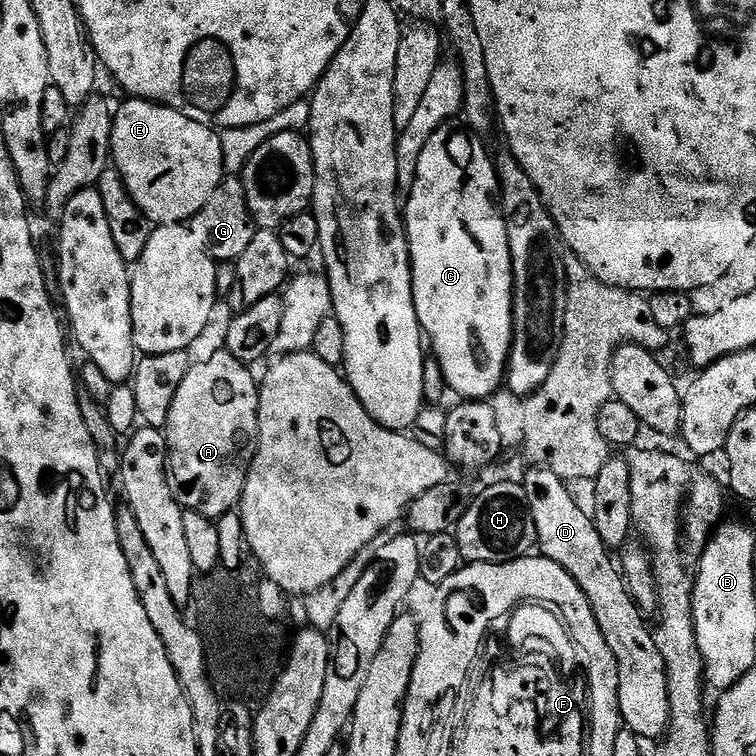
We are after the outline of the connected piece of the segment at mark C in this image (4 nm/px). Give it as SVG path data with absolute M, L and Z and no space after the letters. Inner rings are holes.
M452 122L444 124L426 143L421 158L418 160L417 177L414 178L413 189L406 197L402 215L404 227L408 234L408 253L412 255L414 310L418 314L421 333L430 345L431 355L439 362L444 381L451 391L456 391L464 400L488 400L505 383L508 355L512 349L512 259L510 258L510 242L508 241L504 214L500 211L498 203L500 180L496 176L493 157L491 155L488 157L488 152L478 137L471 136L466 129L455 128L454 125L456 124Z

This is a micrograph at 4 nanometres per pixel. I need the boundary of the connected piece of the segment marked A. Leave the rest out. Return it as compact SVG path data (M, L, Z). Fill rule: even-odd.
M227 350L219 351L209 360L201 364L193 363L189 367L186 378L182 378L182 386L178 386L178 394L174 394L166 429L170 483L176 501L185 511L200 513L215 520L239 505L260 437L260 389L257 377L252 377L253 369L249 365L231 356Z

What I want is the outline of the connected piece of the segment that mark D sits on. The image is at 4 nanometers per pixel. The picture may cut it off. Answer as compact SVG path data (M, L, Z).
M533 467L532 472L528 472L522 477L522 483L524 489L526 490L526 498L530 502L530 510L534 514L534 526L536 527L536 542L539 548L539 551L544 555L548 560L554 561L558 566L562 566L562 570L566 570L570 574L570 578L574 578L574 582L578 582L578 586L586 594L586 598L590 602L590 606L594 610L594 618L598 622L598 626L602 630L602 638L606 638L606 642L610 646L610 650L614 654L614 658L618 662L618 702L620 703L620 719L622 721L623 727L629 732L633 732L635 736L639 736L641 741L648 742L648 740L659 741L663 737L664 733L668 730L668 719L670 718L670 694L668 693L668 679L666 678L666 666L662 662L662 654L658 654L658 646L656 645L656 638L653 632L653 629L648 628L648 624L644 619L646 619L645 613L641 611L641 608L638 607L635 600L632 599L632 596L628 593L628 586L624 582L623 575L614 563L614 560L611 560L610 549L603 544L602 538L599 537L598 530L595 529L595 522L592 519L591 515L587 511L584 512L580 509L580 504L578 501L572 497L572 492L567 483L558 478L558 474L554 474L550 470L545 468Z

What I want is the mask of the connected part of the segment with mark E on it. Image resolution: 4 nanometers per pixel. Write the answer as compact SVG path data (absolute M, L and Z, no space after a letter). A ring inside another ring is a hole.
M128 98L125 101L120 109L119 107L115 109L113 115L111 163L114 165L115 171L119 172L121 178L126 182L126 190L131 194L133 202L140 207L142 214L146 214L146 218L152 221L153 225L183 224L191 221L192 217L198 214L198 210L202 210L202 206L206 206L206 202L210 202L210 194L214 194L214 190L218 190L221 180L225 179L226 176L220 132L205 121L194 119L188 115L187 111L173 108L167 104L158 104L155 100Z

